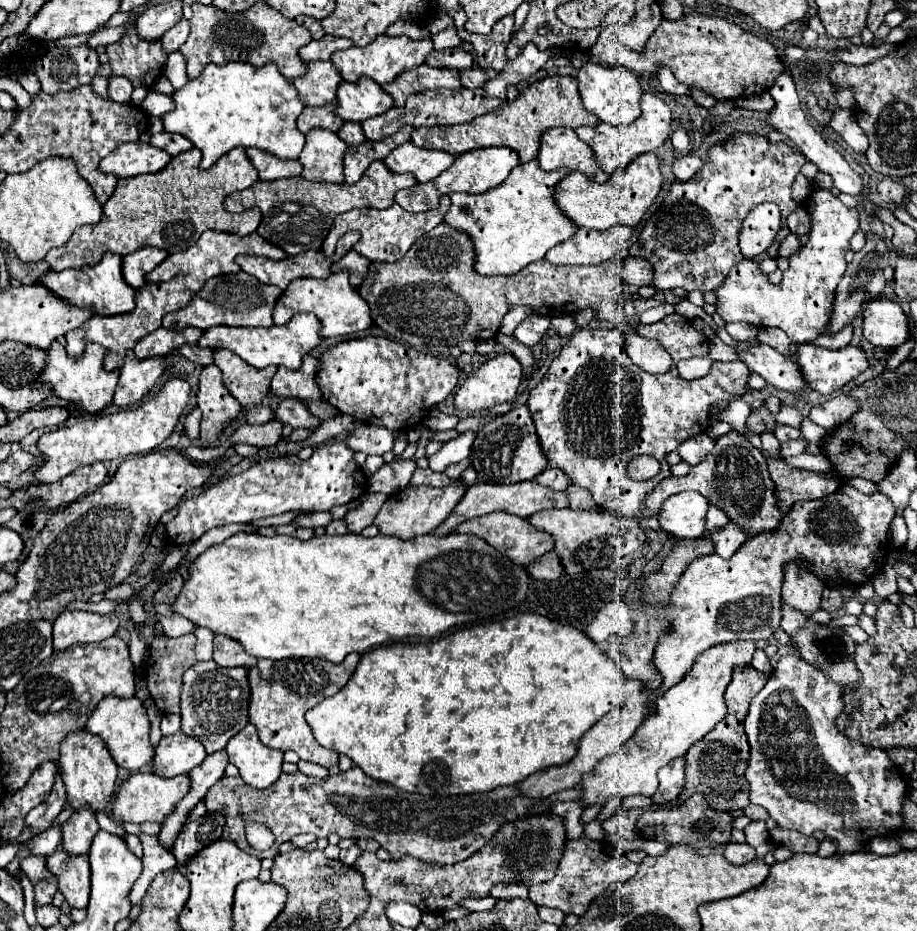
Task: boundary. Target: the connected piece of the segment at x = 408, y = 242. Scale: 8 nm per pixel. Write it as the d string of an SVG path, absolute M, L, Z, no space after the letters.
M444 196L440 200L440 206L430 210L430 212L420 212L420 214L412 214L412 212L406 212L402 206L398 206L396 202L390 206L390 208L384 208L384 210L374 210L374 208L358 208L358 210L352 210L352 212L344 212L344 214L338 214L332 222L332 228L322 244L322 250L326 256L332 256L334 254L334 248L336 248L336 242L338 238L348 232L348 230L356 230L360 232L360 240L354 244L354 250L368 258L370 262L378 260L378 262L396 262L400 260L408 250L410 246L428 230L432 230L434 226L438 226L446 214L450 206L450 198Z

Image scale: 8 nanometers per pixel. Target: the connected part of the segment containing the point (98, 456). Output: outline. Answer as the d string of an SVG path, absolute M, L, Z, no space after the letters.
M182 378L168 380L150 400L142 402L136 408L126 408L104 418L80 420L70 428L52 430L40 436L38 450L42 452L42 462L34 470L34 478L44 484L58 482L80 466L92 464L96 460L116 460L132 454L144 454L160 446L174 430L186 402L190 396L190 384Z

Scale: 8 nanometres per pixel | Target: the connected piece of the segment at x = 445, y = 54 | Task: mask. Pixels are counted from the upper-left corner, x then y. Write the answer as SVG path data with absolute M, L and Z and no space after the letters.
M450 48L450 50L434 50L426 56L426 64L432 68L454 68L466 70L472 66L472 56L464 48Z

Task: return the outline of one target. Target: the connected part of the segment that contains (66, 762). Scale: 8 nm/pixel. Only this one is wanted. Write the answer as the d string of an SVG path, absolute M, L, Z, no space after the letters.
M84 728L68 734L66 742L60 744L58 766L62 772L62 780L66 784L68 804L74 810L78 810L82 806L92 806L94 810L104 810L104 806L110 804L118 766L116 766L114 758L110 756L106 742L100 736L94 736Z

